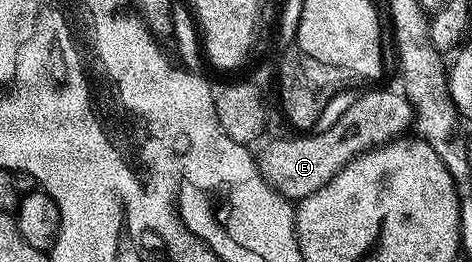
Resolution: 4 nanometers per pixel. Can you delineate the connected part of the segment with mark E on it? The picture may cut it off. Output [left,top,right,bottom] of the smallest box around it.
[256,90,414,202]

